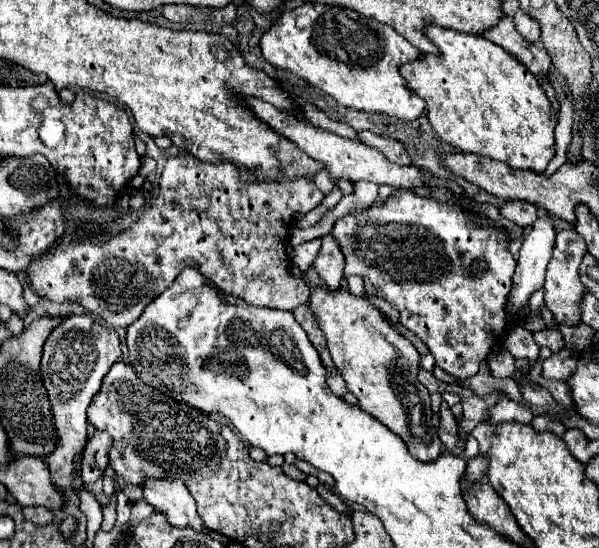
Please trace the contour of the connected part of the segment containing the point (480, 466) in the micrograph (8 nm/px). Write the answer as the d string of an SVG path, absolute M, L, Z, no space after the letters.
M478 454L478 456L476 456L474 460L470 460L468 466L466 466L466 476L468 476L468 480L470 480L470 482L478 482L480 478L486 476L486 468L488 468L486 458Z

